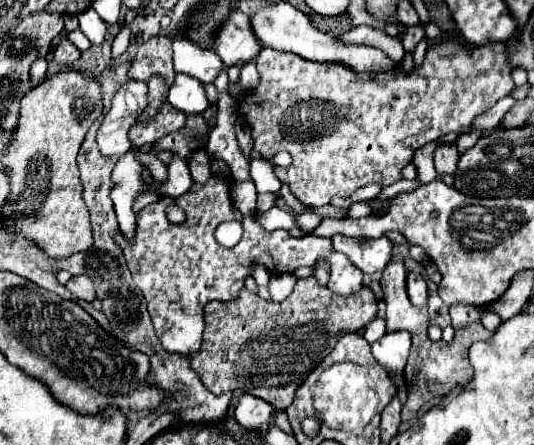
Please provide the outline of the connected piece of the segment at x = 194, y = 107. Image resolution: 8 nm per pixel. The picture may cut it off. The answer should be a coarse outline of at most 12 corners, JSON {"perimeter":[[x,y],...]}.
{"perimeter":[[177,74],[167,100],[173,108],[203,114],[209,106],[203,84]]}

